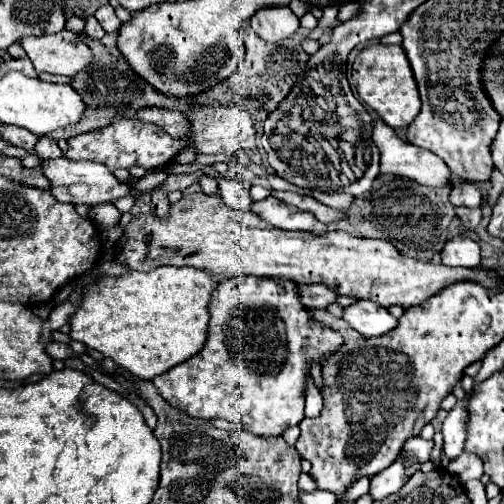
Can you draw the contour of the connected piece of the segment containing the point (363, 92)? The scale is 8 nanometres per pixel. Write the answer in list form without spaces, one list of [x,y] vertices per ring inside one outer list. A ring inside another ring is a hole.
[[[370,45],[360,51],[352,65],[352,79],[356,83],[356,91],[362,101],[374,109],[380,119],[396,127],[408,127],[410,121],[420,113],[420,95],[416,87],[416,79],[412,77],[412,69],[408,57],[400,45]]]

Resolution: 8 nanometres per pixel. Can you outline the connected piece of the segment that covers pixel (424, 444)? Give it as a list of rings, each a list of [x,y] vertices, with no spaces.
[[[410,437],[410,441],[404,443],[404,449],[400,451],[398,459],[386,467],[384,471],[376,473],[376,477],[370,479],[370,493],[374,499],[384,499],[392,493],[398,493],[402,485],[418,471],[418,467],[424,461],[430,461],[434,441],[426,441],[422,437]]]

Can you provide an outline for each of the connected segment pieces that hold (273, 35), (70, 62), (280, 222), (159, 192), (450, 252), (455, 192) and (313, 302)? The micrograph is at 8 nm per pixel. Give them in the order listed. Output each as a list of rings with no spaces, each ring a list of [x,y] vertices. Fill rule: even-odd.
[[[286,5],[258,9],[250,19],[250,25],[256,35],[268,43],[278,43],[282,39],[292,37],[300,27],[298,17]]]
[[[68,29],[40,37],[26,35],[20,39],[20,45],[28,53],[38,73],[44,71],[72,77],[92,61],[88,47]]]
[[[272,195],[260,203],[252,203],[252,211],[266,219],[268,223],[272,223],[274,227],[282,227],[288,231],[308,231],[314,235],[328,233],[328,227],[320,223],[312,213],[286,205],[284,201],[274,199]]]
[[[158,185],[152,189],[152,211],[158,215],[158,217],[166,217],[168,215],[168,209],[170,209],[170,203],[168,203],[168,197],[166,197],[166,191]]]
[[[456,237],[442,249],[442,263],[448,267],[474,269],[480,263],[480,247],[472,239]]]
[[[464,181],[464,183],[456,183],[452,187],[450,203],[454,207],[460,207],[460,205],[464,205],[464,207],[480,207],[480,201],[482,201],[482,197],[480,197],[480,191],[478,191],[478,187],[474,183]]]
[[[300,285],[300,299],[308,309],[326,309],[336,297],[336,291],[326,285]]]

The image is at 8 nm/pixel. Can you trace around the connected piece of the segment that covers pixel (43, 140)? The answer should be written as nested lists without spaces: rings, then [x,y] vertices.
[[[40,137],[40,141],[36,143],[36,155],[40,159],[56,159],[62,155],[62,151],[60,151],[56,141],[52,141],[48,137]]]

